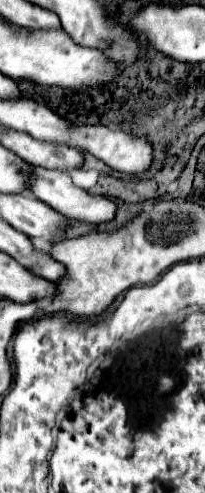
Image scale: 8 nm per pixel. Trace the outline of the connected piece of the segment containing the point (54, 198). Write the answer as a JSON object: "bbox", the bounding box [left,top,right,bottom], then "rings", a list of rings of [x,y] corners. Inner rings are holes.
{"bbox":[27,167,117,223],"rings":[[[31,167],[31,177],[29,177],[29,187],[27,187],[39,201],[47,203],[49,207],[53,207],[55,211],[59,211],[65,217],[77,219],[77,221],[87,221],[87,223],[103,223],[103,221],[111,221],[115,217],[115,209],[117,205],[111,199],[95,199],[91,197],[87,191],[79,189],[73,185],[71,175],[59,169],[39,169],[39,167]]]}

